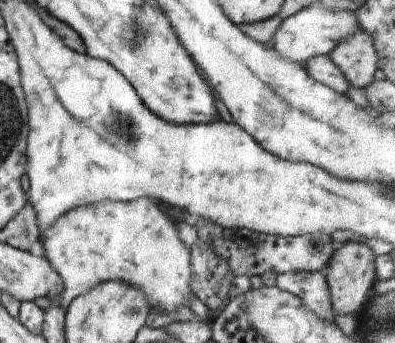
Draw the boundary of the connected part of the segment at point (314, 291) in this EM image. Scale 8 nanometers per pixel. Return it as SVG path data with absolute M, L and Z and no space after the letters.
M286 272L278 275L276 287L299 297L303 305L323 321L334 321L336 318L325 273Z

